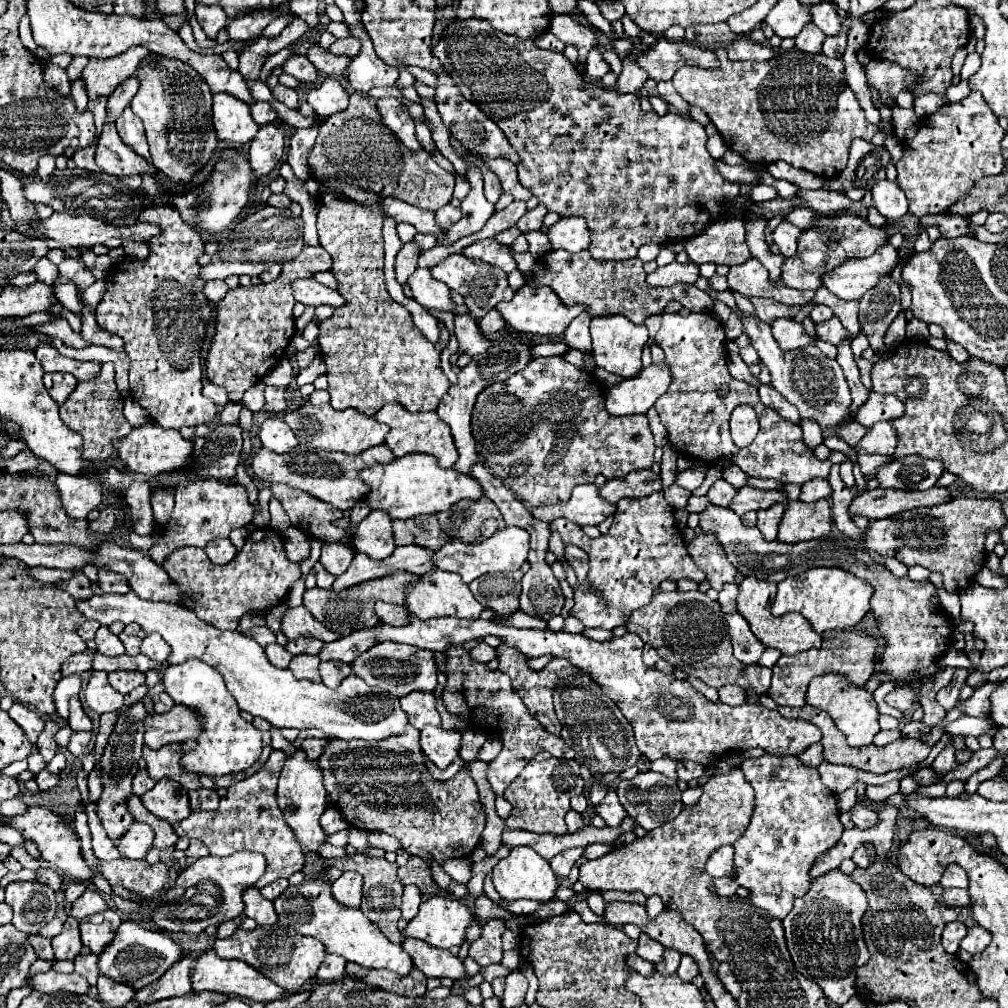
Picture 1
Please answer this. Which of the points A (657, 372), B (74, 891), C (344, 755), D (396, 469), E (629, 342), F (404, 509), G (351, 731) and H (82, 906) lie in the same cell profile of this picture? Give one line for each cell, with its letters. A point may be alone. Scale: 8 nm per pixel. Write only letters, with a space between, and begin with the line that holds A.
A
B
C
D F
E
G
H

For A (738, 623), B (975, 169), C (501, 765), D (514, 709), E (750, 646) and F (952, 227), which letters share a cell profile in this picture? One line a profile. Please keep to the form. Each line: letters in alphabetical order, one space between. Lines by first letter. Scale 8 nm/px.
A E
B
C D
F

